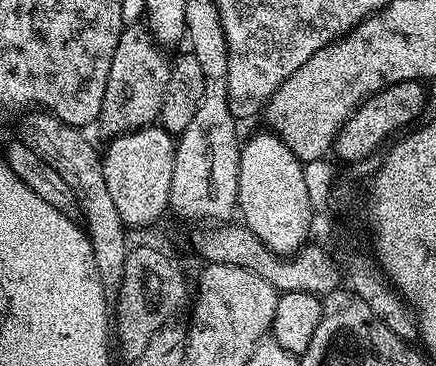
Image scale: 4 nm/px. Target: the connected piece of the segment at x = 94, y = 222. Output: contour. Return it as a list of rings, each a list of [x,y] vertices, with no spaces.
[[[35,110],[30,113],[30,116],[31,120],[25,121],[23,129],[17,132],[18,139],[22,140],[25,146],[29,146],[29,150],[41,154],[41,158],[49,162],[53,170],[57,170],[57,174],[61,174],[61,178],[65,178],[67,185],[75,192],[75,202],[81,216],[83,212],[82,223],[85,225],[86,234],[93,246],[97,274],[108,293],[118,293],[121,278],[125,274],[129,232],[121,214],[117,214],[117,206],[109,194],[109,186],[105,186],[100,149],[95,149],[87,141],[88,133],[84,129],[69,126],[50,112]]]

